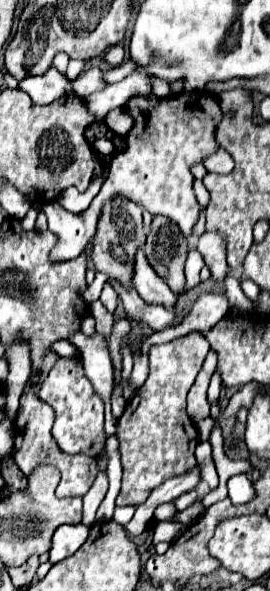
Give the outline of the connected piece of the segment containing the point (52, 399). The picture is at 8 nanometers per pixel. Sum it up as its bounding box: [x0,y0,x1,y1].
[39,357,105,457]

